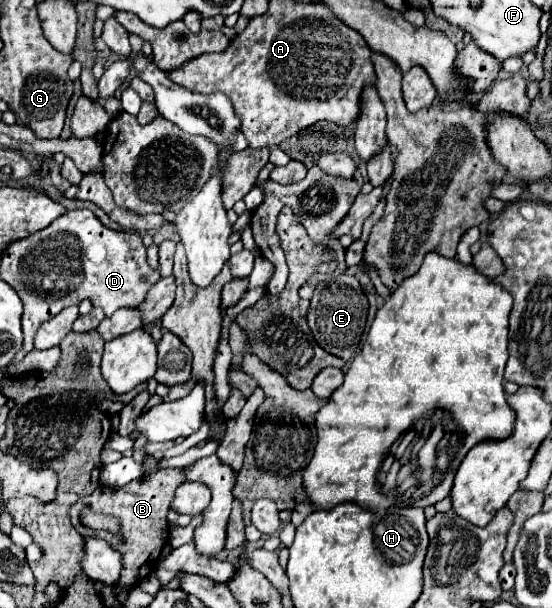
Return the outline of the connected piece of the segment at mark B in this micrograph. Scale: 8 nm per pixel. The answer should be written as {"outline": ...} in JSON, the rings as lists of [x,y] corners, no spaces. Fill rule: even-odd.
{"outline":[[[168,468],[168,470],[160,470],[148,476],[142,476],[142,480],[132,480],[130,484],[122,486],[122,488],[108,488],[108,486],[98,486],[94,494],[86,496],[83,502],[75,503],[70,511],[69,516],[75,529],[82,536],[94,536],[104,538],[114,550],[118,550],[122,554],[122,572],[120,572],[120,580],[116,582],[116,588],[124,588],[130,590],[132,586],[136,586],[140,580],[144,580],[158,564],[158,556],[162,552],[162,548],[168,542],[168,506],[172,502],[174,490],[184,482],[182,470],[180,468]],[[84,508],[92,508],[98,512],[106,512],[112,516],[118,516],[122,522],[122,532],[124,532],[124,540],[120,542],[116,536],[112,536],[110,532],[103,530],[92,530],[84,526],[79,519],[80,512]]]}

